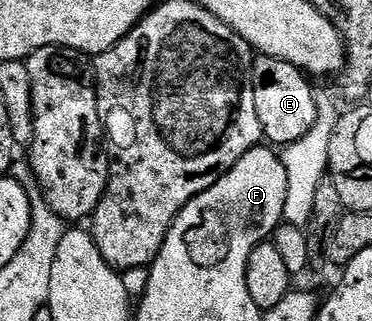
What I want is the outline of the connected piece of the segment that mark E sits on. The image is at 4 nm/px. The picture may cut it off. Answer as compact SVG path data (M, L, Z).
M265 57L255 58L252 74L256 117L260 117L263 140L270 145L285 145L300 141L312 129L317 119L315 88L310 87L311 80L292 64Z

